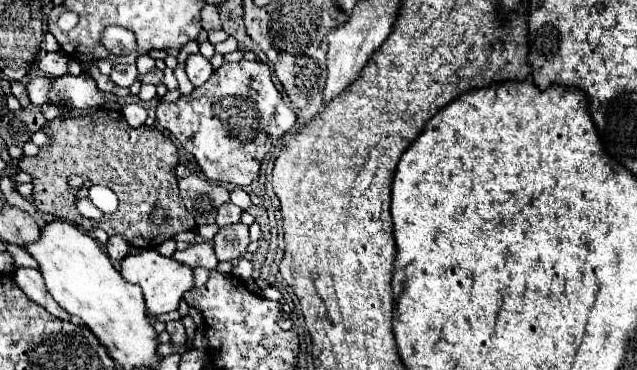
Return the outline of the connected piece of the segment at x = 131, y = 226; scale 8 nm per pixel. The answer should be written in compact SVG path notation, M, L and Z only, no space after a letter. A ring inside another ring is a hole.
M95 109L83 117L57 117L49 123L47 133L53 137L53 145L41 147L35 157L21 157L17 163L21 171L33 177L33 201L41 213L77 223L85 231L101 227L105 233L121 235L129 245L139 249L159 247L165 239L173 239L177 233L195 227L177 189L177 147L159 129L149 125L133 129L119 111ZM71 175L83 177L85 187L107 185L113 189L119 197L119 209L113 215L103 215L99 221L79 215L75 195L67 185ZM155 205L165 209L165 223L153 223L151 213Z

